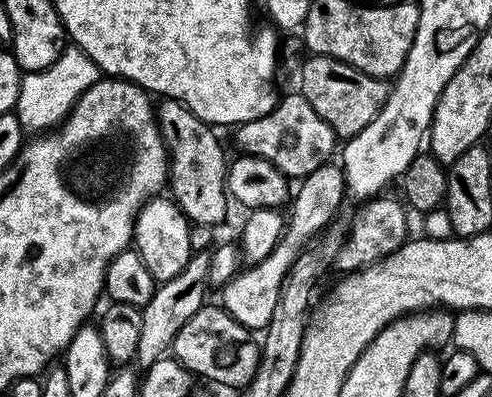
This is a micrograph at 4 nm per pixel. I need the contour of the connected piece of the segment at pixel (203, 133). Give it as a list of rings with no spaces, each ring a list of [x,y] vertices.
[[[172,98],[158,99],[155,118],[159,122],[159,133],[163,135],[169,155],[170,197],[196,227],[217,225],[226,216],[227,206],[229,207],[229,154],[223,151],[223,146],[215,135],[218,133],[200,120],[188,106],[183,106]]]

